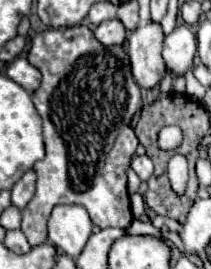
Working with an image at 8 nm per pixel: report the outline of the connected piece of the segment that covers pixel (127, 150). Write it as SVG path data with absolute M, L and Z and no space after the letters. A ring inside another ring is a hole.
M72 26L72 28L50 28L50 30L44 30L40 34L34 36L32 44L30 44L30 52L28 52L28 62L32 66L36 66L42 74L42 82L38 86L38 90L32 94L32 102L42 118L42 126L44 126L44 146L46 146L46 156L44 160L36 162L34 164L34 172L38 176L36 180L36 194L34 198L28 202L28 206L22 210L22 230L30 242L30 246L40 246L48 240L48 232L46 232L46 224L48 224L48 218L50 218L50 212L54 206L58 204L78 204L78 206L84 206L90 214L90 220L98 226L98 228L122 228L122 230L128 230L130 222L132 222L132 210L130 210L130 198L128 198L128 190L126 190L126 170L130 166L130 158L132 154L136 152L136 146L138 146L138 138L134 134L134 130L130 128L130 120L132 116L138 112L140 108L140 88L136 84L136 80L132 78L132 72L130 72L130 60L124 52L122 46L104 46L100 44L92 30L88 26Z

